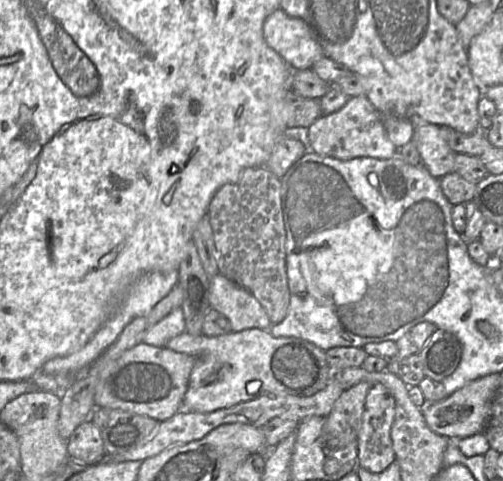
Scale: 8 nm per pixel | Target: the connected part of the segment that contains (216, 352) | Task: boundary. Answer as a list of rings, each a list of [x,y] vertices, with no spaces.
[[[259,328],[220,336],[194,336],[183,332],[169,340],[165,347],[198,358],[182,403],[182,409],[193,412],[212,412],[262,396],[312,396],[333,378],[326,351],[306,340],[277,338],[269,330]]]

